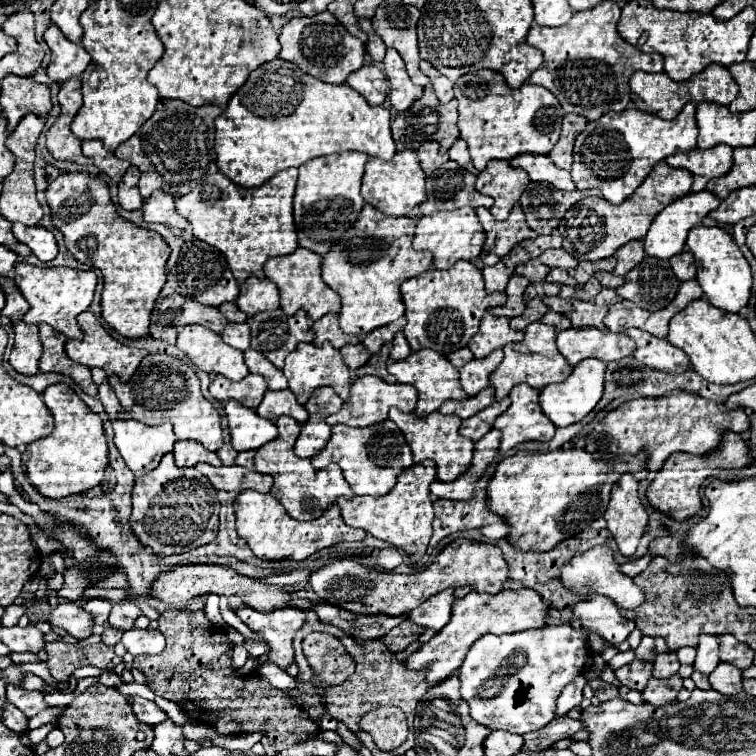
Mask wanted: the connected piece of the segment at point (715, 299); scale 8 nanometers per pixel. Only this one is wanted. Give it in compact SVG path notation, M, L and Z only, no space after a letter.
M698 225L688 233L686 245L696 259L696 267L698 267L696 281L704 289L706 299L714 307L730 311L730 313L738 313L742 307L746 307L746 303L750 299L752 273L750 273L750 265L748 265L746 257L742 255L742 251L734 243L734 239L722 227Z

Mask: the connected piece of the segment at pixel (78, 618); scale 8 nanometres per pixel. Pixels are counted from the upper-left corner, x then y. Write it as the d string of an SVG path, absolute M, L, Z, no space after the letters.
M68 601L68 603L60 603L56 609L52 609L50 613L46 613L46 621L52 627L60 627L64 629L68 635L82 639L82 637L90 637L92 635L92 615L86 613L84 609L80 609L76 603Z

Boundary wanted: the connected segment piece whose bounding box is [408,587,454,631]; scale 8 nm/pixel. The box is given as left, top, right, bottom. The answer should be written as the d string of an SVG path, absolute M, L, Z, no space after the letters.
M448 587L436 595L432 595L428 601L424 601L414 611L410 611L408 619L412 619L414 623L418 623L422 627L440 631L440 627L444 627L450 619L452 603L454 603L454 589Z

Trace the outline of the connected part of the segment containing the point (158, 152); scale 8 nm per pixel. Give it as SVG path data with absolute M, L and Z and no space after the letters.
M160 99L154 115L136 131L126 143L122 143L114 155L126 159L140 169L140 195L148 199L156 189L172 191L182 185L196 185L210 175L218 173L214 151L214 121L222 115L218 105L192 107L178 99Z

